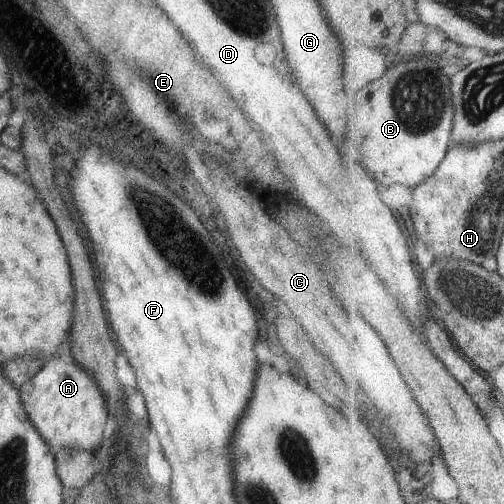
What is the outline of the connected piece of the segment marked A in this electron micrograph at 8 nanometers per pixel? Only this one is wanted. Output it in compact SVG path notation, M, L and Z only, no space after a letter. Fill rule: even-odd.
M59 355L49 358L18 390L27 418L51 450L68 447L93 451L98 448L107 422L104 395L75 360L65 362Z

